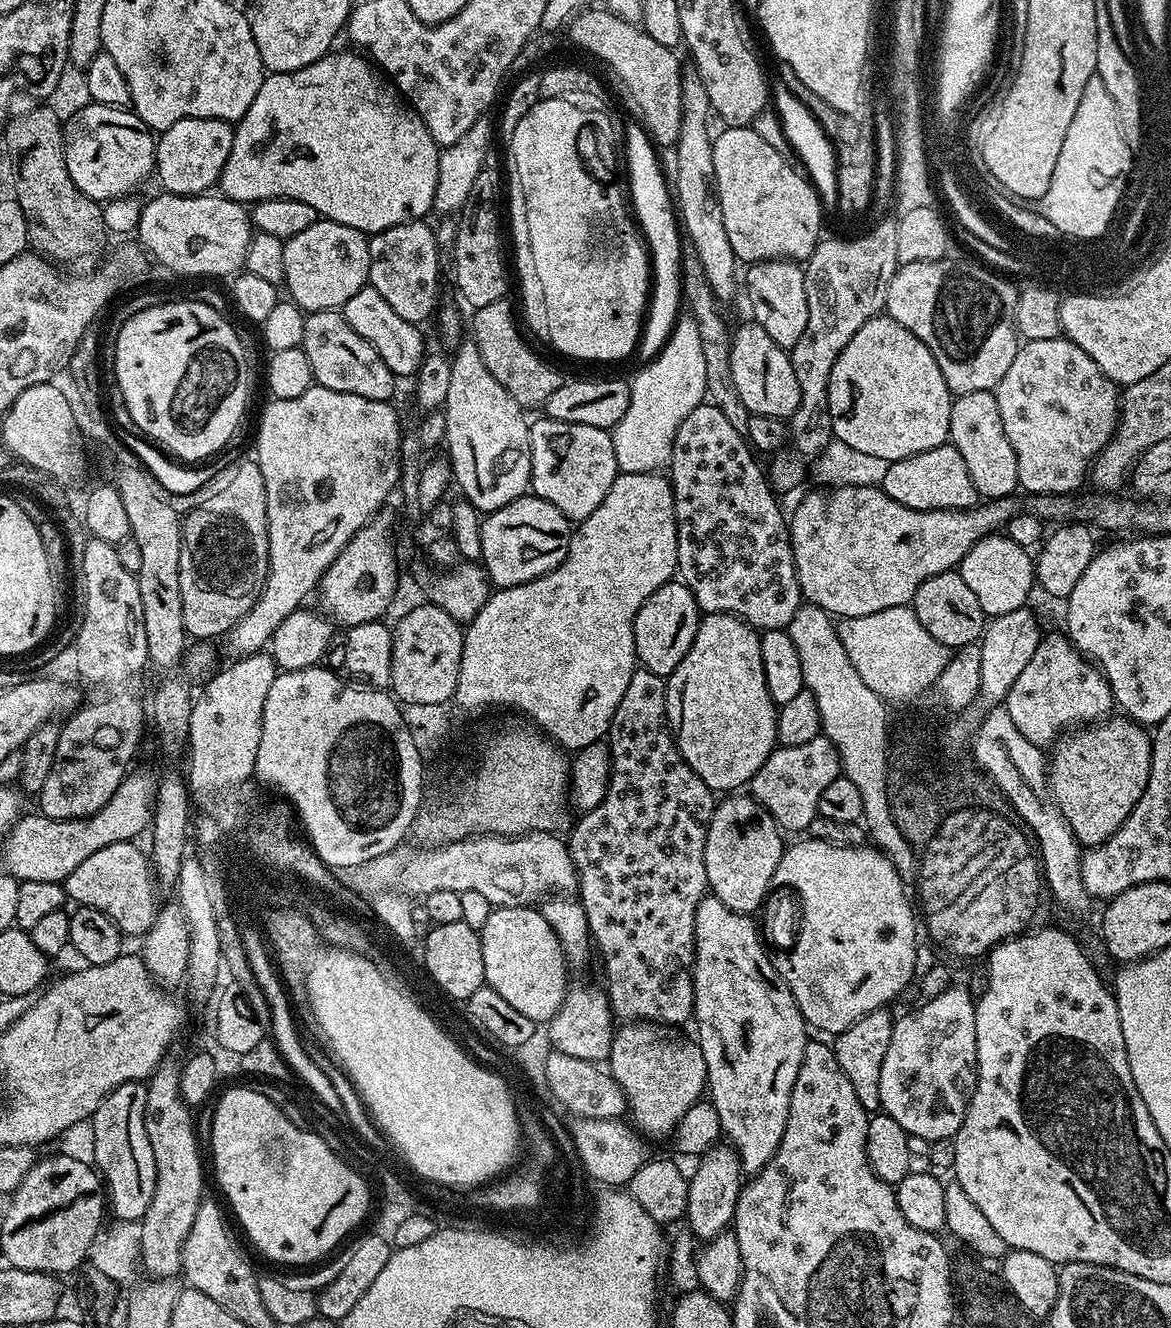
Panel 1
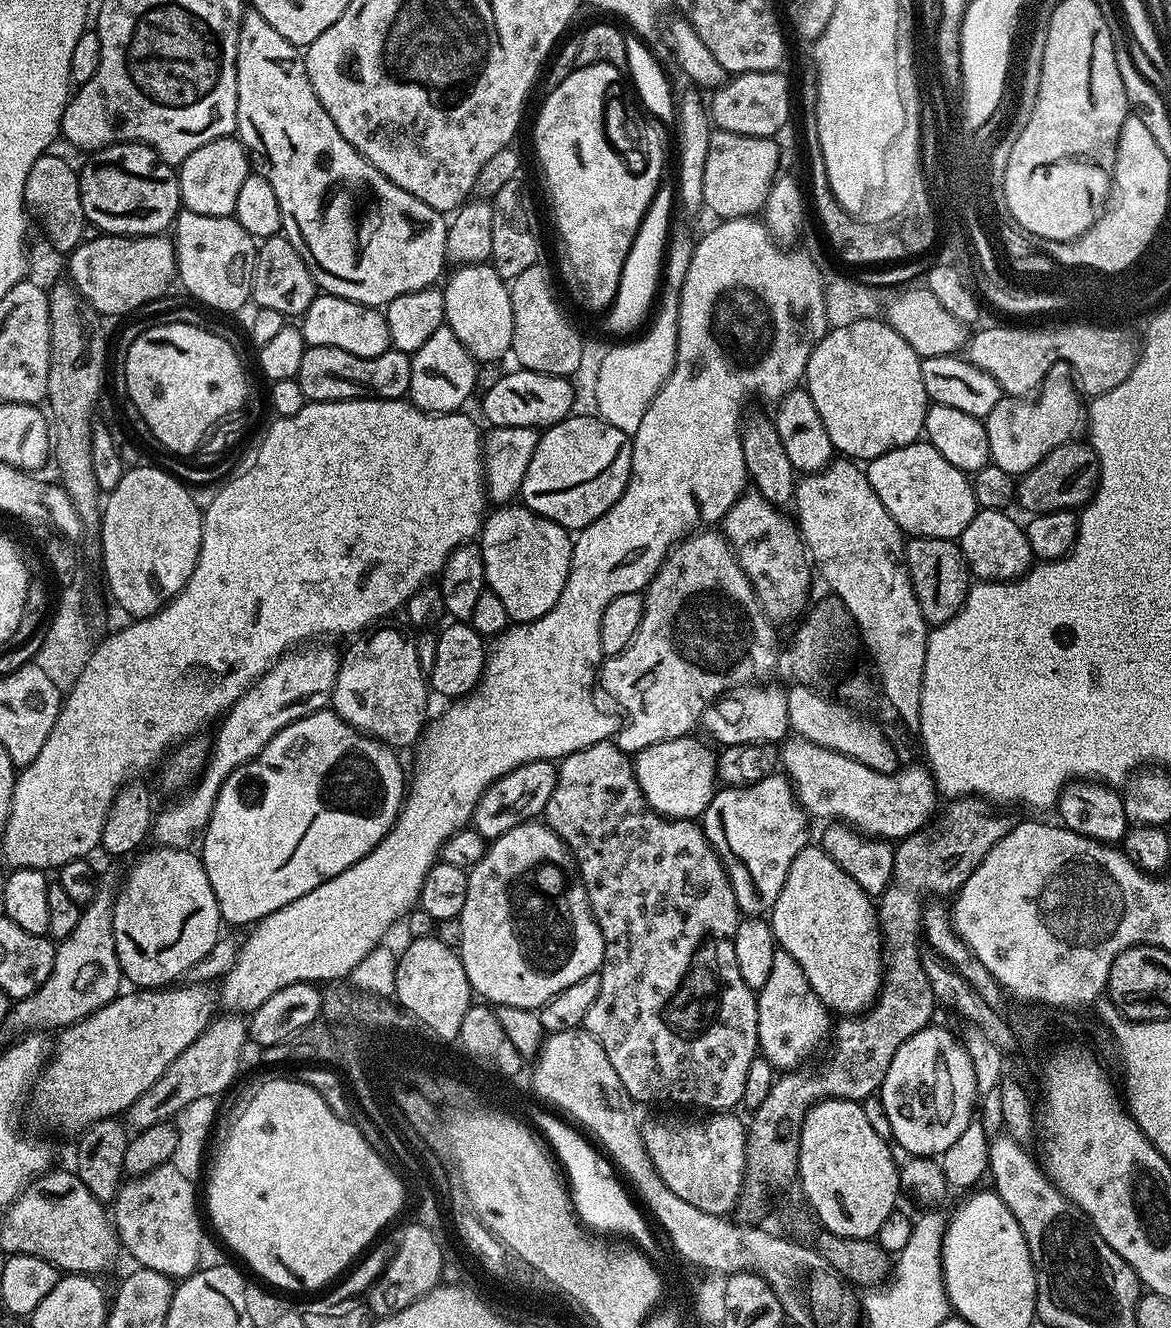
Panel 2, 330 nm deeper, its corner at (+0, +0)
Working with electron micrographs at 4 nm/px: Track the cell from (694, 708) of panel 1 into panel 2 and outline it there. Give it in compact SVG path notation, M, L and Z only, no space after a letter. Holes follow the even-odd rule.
M689 734L682 738L674 738L670 742L658 742L654 746L646 746L646 750L635 753L634 763L636 766L636 777L638 778L638 786L642 790L642 794L646 798L646 802L651 806L655 812L660 816L667 816L674 820L696 820L697 818L703 817L705 810L710 806L712 797L716 795L718 791L718 777L716 775L716 757L715 751L711 752L706 745L700 740L695 740L695 735Z

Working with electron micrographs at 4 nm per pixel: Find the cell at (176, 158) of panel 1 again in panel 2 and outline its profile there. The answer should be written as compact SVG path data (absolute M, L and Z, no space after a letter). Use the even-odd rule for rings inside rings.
M235 135L223 136L206 146L198 146L190 158L178 166L180 178L180 203L199 216L231 216L236 211L238 190L250 175L248 151Z

